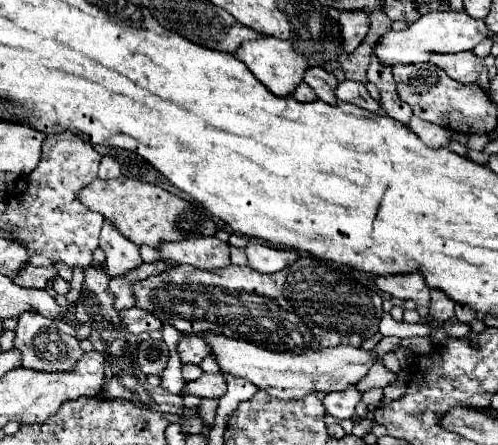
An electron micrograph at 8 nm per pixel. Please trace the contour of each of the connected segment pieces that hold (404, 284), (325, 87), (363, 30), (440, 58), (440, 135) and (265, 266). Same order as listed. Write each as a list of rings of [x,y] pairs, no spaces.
[[[422,273],[376,277],[376,285],[380,291],[384,291],[396,299],[414,301],[418,307],[428,307],[428,303],[430,303],[430,289],[428,289]]]
[[[310,67],[310,69],[306,69],[306,73],[304,73],[304,81],[316,91],[316,95],[318,95],[318,99],[322,99],[322,101],[326,101],[326,103],[336,103],[336,97],[334,97],[334,89],[336,89],[336,85],[338,85],[338,79],[332,75],[332,73],[328,73],[326,69],[322,69],[322,67]]]
[[[342,11],[340,13],[340,29],[344,39],[344,51],[352,53],[368,33],[370,19],[366,11]]]
[[[472,51],[462,53],[446,53],[446,55],[430,55],[430,63],[444,69],[452,79],[460,83],[476,83],[478,73],[482,69],[482,61]]]
[[[412,117],[408,127],[428,145],[428,147],[446,147],[448,145],[448,139],[452,137],[452,131],[446,131],[444,127],[436,127],[436,125],[430,125],[426,121],[420,121],[418,117]]]
[[[252,239],[244,251],[246,251],[248,267],[260,273],[276,273],[284,269],[288,263],[294,263],[298,259],[296,251],[292,249],[276,249],[256,239]]]

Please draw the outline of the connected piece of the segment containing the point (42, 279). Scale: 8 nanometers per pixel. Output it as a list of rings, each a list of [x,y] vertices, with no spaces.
[[[26,263],[26,267],[22,267],[22,271],[18,273],[18,279],[12,279],[12,281],[16,281],[22,287],[44,289],[46,283],[50,279],[54,279],[54,277],[56,277],[56,269],[54,267],[36,267],[36,265]]]

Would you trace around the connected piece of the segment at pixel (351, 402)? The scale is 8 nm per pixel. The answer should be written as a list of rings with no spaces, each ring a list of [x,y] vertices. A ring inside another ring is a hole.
[[[348,387],[344,391],[336,391],[336,393],[330,393],[324,397],[324,407],[326,411],[336,417],[336,419],[352,419],[356,415],[354,407],[358,405],[360,401],[360,391],[356,387]]]

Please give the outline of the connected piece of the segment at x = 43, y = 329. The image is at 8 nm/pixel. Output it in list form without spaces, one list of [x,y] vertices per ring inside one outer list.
[[[24,311],[18,317],[18,325],[14,333],[16,333],[14,347],[22,351],[22,367],[40,369],[40,371],[70,371],[84,353],[78,347],[76,337],[66,335],[64,331],[56,327],[52,319],[46,319],[44,315],[38,315],[36,311]]]

